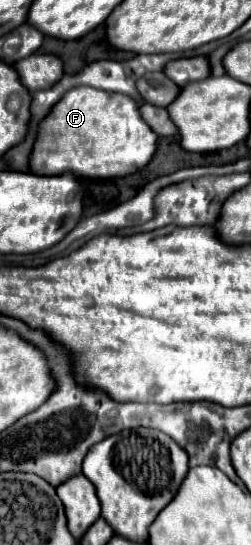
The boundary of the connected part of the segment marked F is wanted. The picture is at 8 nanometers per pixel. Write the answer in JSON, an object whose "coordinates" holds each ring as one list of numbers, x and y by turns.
{"coordinates":[[73,88,41,122,31,154,31,170,39,176,75,172,87,178,127,176,147,166,157,150,157,134,141,118,139,104,129,96]]}

